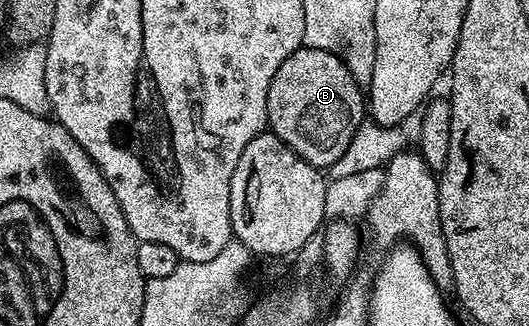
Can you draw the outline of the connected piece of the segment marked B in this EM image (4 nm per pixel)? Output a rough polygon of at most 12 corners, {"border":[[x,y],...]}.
{"border":[[301,46],[274,72],[267,129],[326,168],[366,118],[339,54]]}

